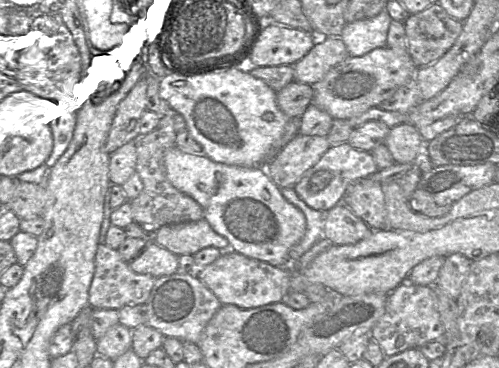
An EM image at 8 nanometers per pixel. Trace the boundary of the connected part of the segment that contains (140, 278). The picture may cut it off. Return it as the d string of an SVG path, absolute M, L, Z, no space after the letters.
M99 242L94 258L93 276L88 289L89 306L119 310L125 306L145 304L148 301L155 279L149 274L135 273L116 249Z

